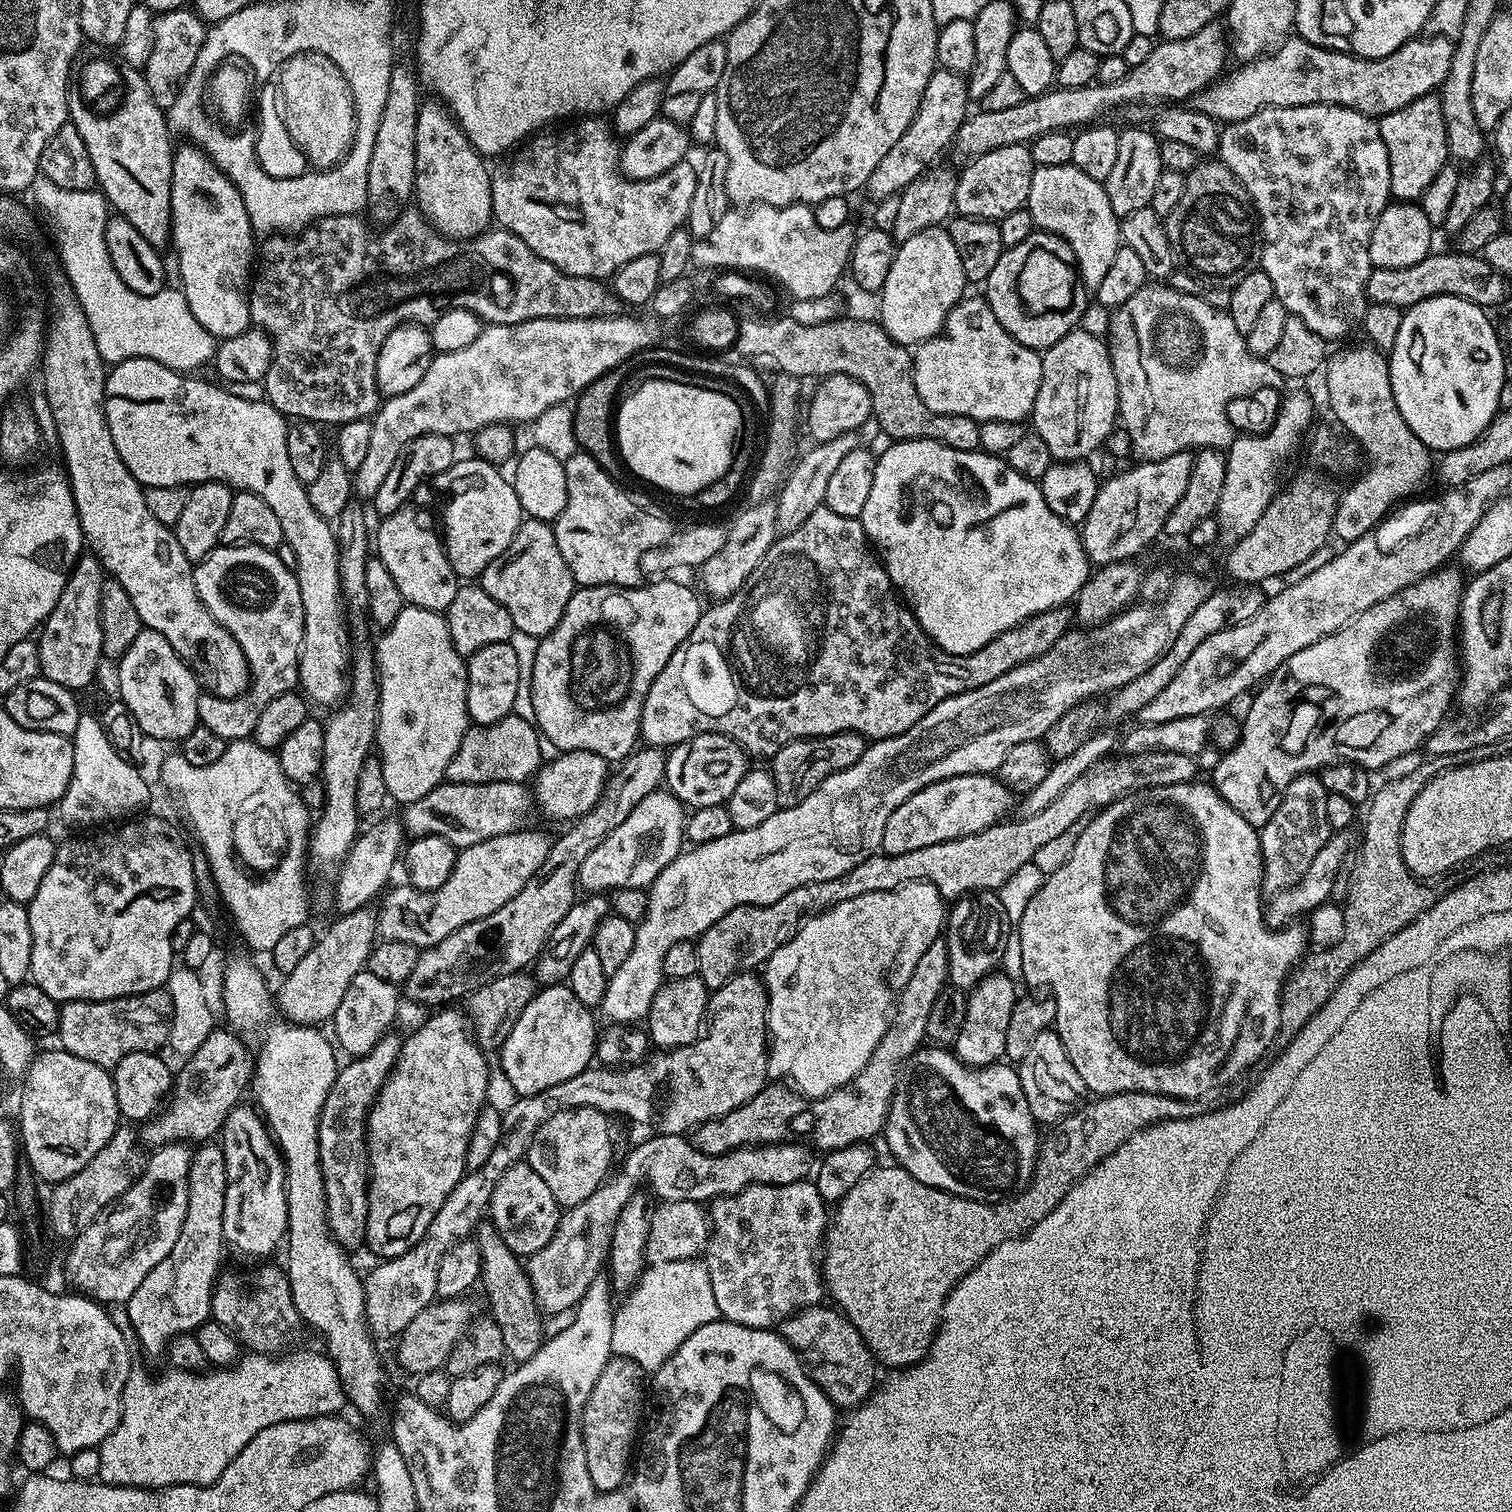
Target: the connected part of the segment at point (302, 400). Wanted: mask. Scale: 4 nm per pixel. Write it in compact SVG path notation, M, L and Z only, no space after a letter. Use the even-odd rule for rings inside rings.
M415 206L405 207L399 211L395 219L385 223L384 228L375 236L364 225L363 215L355 216L327 216L314 221L307 228L295 234L268 234L263 237L264 245L258 248L258 263L254 268L254 279L250 284L248 305L252 315L252 324L263 328L272 337L272 361L270 370L266 370L264 379L264 395L268 403L273 404L285 418L299 418L311 420L313 424L321 426L339 426L355 420L367 420L376 414L377 408L382 403L382 397L376 385L376 363L378 362L378 350L382 342L386 342L386 334L390 334L399 324L414 323L421 326L431 326L447 308L465 308L474 315L479 316L481 321L488 324L517 324L534 318L554 318L555 320L573 320L574 318L594 318L595 316L619 316L622 312L622 301L617 298L607 283L599 280L591 280L585 276L571 276L558 266L546 262L546 258L538 258L522 238L515 236L513 232L496 226L491 230L485 230L478 236L471 238L453 238L440 233L430 223L419 208Z

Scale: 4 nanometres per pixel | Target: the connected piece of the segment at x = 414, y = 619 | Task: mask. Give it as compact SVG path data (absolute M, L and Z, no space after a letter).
M405 606L402 614L379 635L380 641L374 647L376 679L380 685L374 748L377 753L380 751L378 759L388 795L403 806L426 798L430 790L445 783L450 758L454 758L454 750L458 750L458 742L462 742L470 726L466 706L468 665L450 638L447 619L439 612Z

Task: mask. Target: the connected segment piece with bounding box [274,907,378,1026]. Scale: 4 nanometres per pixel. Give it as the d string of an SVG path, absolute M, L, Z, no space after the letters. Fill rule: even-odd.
M371 907L359 908L353 912L345 912L335 917L337 920L323 933L319 933L314 947L307 952L294 966L292 972L283 977L280 984L280 992L275 993L274 999L278 1005L279 1015L289 1020L292 1024L310 1024L320 1026L331 1021L332 1015L338 1010L342 997L346 994L354 974L365 971L368 963L368 955L371 954L374 945L378 940L378 929L376 926L377 913Z

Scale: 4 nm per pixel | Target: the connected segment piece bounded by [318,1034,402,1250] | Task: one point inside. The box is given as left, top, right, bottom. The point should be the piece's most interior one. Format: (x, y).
(343, 1127)

